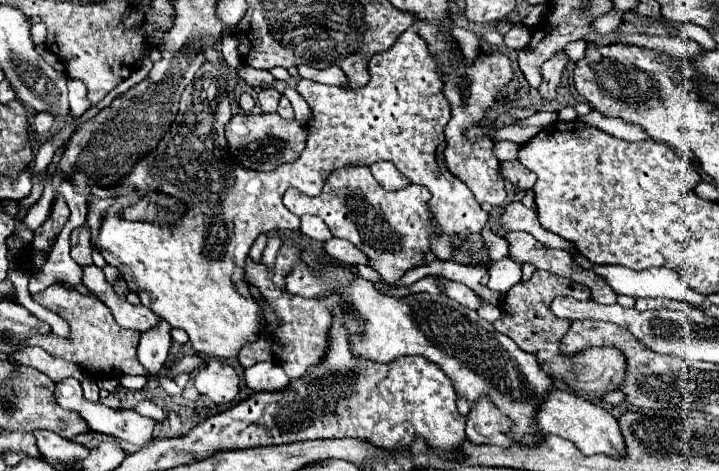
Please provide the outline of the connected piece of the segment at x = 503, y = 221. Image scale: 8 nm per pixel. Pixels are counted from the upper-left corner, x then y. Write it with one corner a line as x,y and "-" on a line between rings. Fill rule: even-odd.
509,203
501,217
499,217
499,227
503,231
529,231
537,241
541,241
545,247
551,249
563,249
569,255
577,255
579,251
565,239
561,239
559,235
549,233
547,229
543,229
537,221
537,213
535,209
527,209
521,203

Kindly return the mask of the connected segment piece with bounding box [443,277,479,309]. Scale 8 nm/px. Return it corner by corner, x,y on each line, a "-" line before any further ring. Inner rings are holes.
443,277
443,287
447,287
445,295
451,297
451,299
455,299
455,301
459,301
461,305
465,305
469,309
477,309
479,307
479,299
475,297
475,293
467,285

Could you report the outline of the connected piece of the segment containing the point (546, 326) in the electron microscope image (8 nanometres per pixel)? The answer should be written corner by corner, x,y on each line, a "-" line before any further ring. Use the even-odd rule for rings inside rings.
535,271
529,283
517,283
505,295
501,303
501,317
495,321
495,329
511,337
523,351
535,353
543,371
551,375
555,381
565,383
571,391
575,391
581,397
589,397
591,401
603,401
607,393
617,391
625,383
627,359
623,359
623,353
617,347
587,347
587,351
579,351
579,355
563,355
559,351
559,343
567,333
571,321
559,319
549,309
551,301
559,295
589,299
591,291
585,285
573,283
549,271

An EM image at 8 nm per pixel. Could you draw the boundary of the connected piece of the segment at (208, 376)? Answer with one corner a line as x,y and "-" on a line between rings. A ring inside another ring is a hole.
215,359
199,369
195,377
195,387
213,403
225,405
231,403
239,393
239,377
229,363

